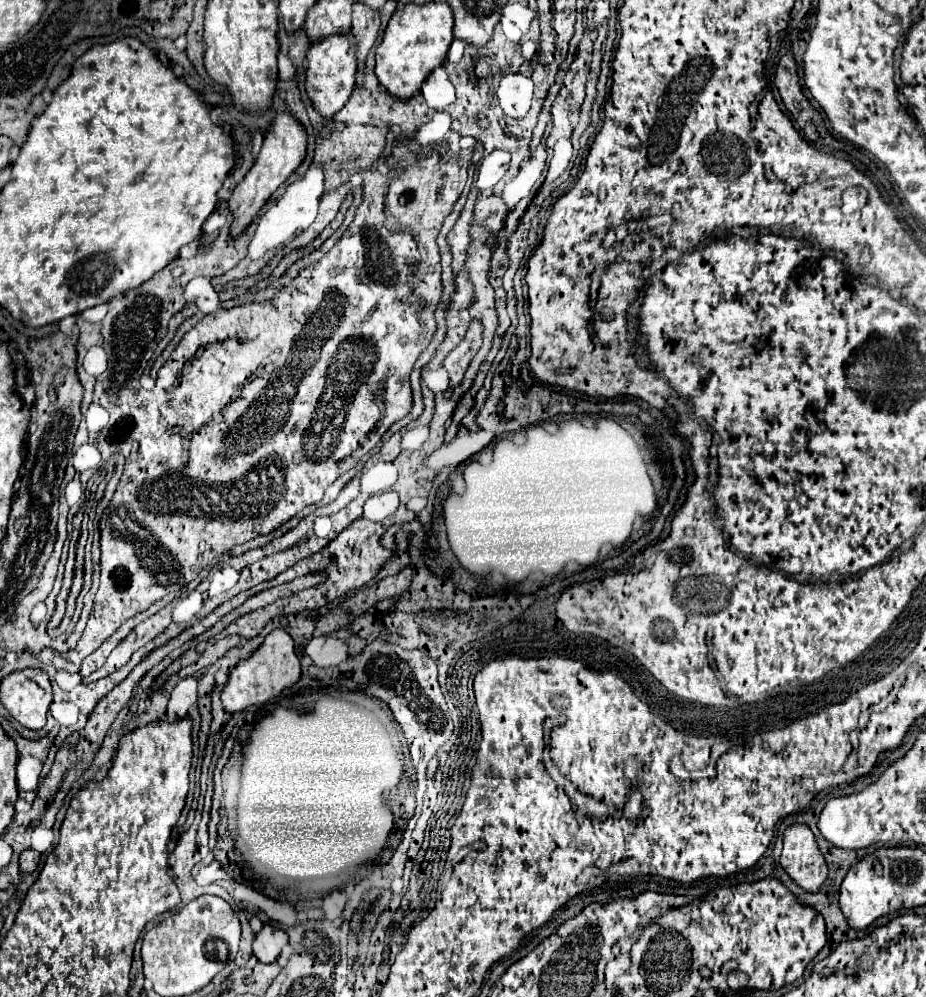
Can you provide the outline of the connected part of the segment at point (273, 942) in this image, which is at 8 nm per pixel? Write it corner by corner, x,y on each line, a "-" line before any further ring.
266,924
254,938
254,956
264,964
276,962
286,944
288,944
288,934
280,928

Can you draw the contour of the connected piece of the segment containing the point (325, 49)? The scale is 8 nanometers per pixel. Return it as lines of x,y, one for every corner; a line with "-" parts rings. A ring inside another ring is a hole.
332,34
314,42
308,50
308,70
306,70
306,92
314,108
322,116
334,116
350,98
356,84
356,40
348,34

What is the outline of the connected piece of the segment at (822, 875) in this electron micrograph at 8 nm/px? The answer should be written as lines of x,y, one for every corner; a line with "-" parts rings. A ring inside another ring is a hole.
792,824
786,828
780,864
790,878
808,892
818,892
828,876
824,854
814,832
806,824

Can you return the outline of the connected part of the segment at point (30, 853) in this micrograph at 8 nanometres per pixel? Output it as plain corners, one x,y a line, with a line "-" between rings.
24,850
20,854
20,872
22,874
32,874
38,868
40,854
36,850

